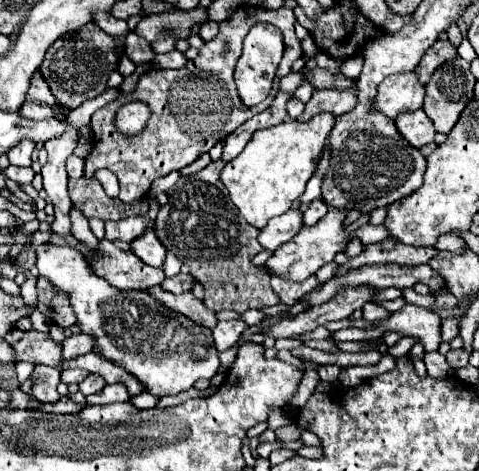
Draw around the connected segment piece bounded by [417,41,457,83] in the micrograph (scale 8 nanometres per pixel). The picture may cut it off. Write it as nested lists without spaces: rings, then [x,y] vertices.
[[[435,41],[435,45],[431,45],[431,49],[427,49],[427,53],[423,55],[423,59],[421,59],[421,63],[419,63],[419,69],[417,69],[419,79],[421,79],[423,83],[429,83],[431,73],[433,73],[439,65],[443,65],[447,59],[451,59],[451,57],[455,57],[455,55],[457,55],[457,49],[455,49],[449,41]]]

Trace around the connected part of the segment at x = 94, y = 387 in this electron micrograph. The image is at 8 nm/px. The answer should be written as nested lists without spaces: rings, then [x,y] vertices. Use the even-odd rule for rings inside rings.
[[[91,373],[83,383],[79,383],[79,391],[87,397],[87,395],[93,395],[93,393],[99,393],[105,385],[107,385],[107,383],[103,381],[103,377]]]

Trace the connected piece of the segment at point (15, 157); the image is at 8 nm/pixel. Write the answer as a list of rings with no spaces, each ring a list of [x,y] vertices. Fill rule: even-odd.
[[[23,139],[23,141],[19,141],[19,145],[15,145],[15,147],[9,149],[7,157],[9,157],[11,165],[31,167],[31,163],[33,163],[33,161],[31,161],[31,153],[33,153],[33,149],[35,149],[35,141],[31,141],[31,139]]]

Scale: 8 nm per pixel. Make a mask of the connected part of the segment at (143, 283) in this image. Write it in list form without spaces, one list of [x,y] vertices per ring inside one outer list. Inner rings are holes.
[[[72,234],[67,236],[67,239],[59,237],[59,235],[51,235],[51,239],[47,241],[51,245],[69,245],[69,247],[77,247],[81,249],[81,253],[87,257],[87,263],[91,265],[91,271],[97,275],[97,277],[103,277],[107,283],[111,283],[113,287],[117,289],[149,289],[149,287],[155,287],[159,285],[163,279],[165,279],[165,273],[163,269],[155,269],[151,265],[145,265],[139,257],[135,257],[131,251],[121,251],[119,247],[113,245],[113,241],[107,241],[107,239],[101,239],[99,245],[97,245],[97,253],[93,253],[91,249],[87,249],[87,245],[83,245],[81,241],[77,241]]]

